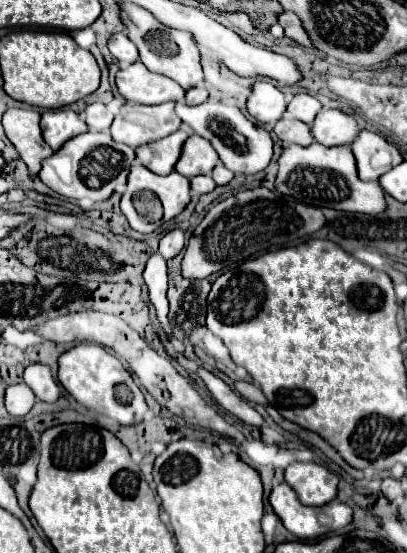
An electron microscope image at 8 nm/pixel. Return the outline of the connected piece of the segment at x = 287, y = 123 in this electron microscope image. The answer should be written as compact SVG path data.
M282 117L276 125L274 125L274 133L286 141L286 143L296 143L296 145L312 145L314 143L314 137L310 133L310 127L302 121L296 121L296 119L288 119L288 117Z

